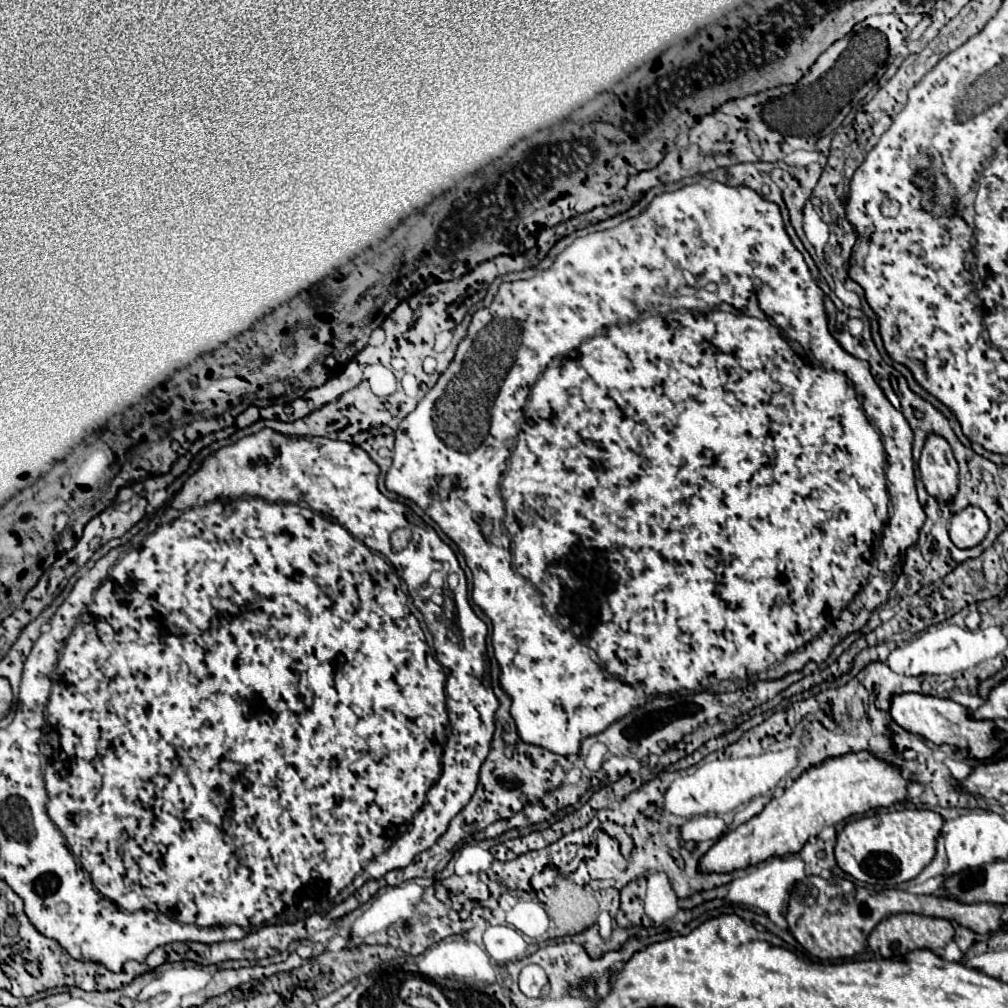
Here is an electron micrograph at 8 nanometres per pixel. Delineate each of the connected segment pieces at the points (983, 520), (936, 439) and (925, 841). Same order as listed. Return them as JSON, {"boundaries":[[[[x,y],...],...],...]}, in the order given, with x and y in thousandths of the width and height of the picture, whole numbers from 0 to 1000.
{"boundaries":[[[[960,502],[952,510],[944,512],[942,534],[950,544],[966,544],[976,536],[978,530],[980,530],[980,514],[972,504]]],[[[923,433],[911,458],[919,488],[931,498],[942,500],[950,486],[950,460],[942,442],[933,433]]],[[[893,804],[879,808],[863,808],[837,819],[831,827],[827,849],[831,859],[845,871],[887,881],[889,877],[909,871],[929,847],[929,831],[935,823],[935,810],[925,804]]]]}

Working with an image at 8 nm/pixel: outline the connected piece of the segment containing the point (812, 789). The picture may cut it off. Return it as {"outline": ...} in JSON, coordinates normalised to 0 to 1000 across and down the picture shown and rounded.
{"outline":[[[861,746],[839,748],[823,752],[815,760],[798,766],[774,792],[766,792],[758,804],[746,813],[718,827],[692,855],[694,865],[728,865],[754,857],[766,849],[792,847],[802,835],[802,829],[813,827],[815,821],[827,819],[847,808],[863,806],[865,802],[879,802],[899,792],[901,774],[895,772],[893,762],[869,754]]]}

